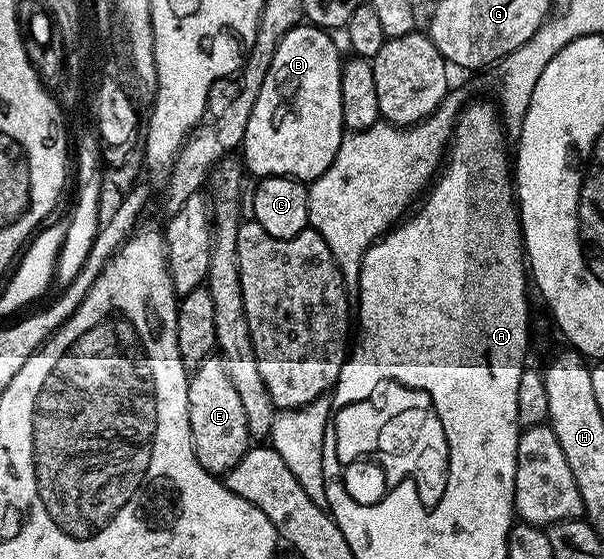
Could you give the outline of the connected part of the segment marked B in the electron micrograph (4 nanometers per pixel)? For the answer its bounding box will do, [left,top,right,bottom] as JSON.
[240,23,344,183]

